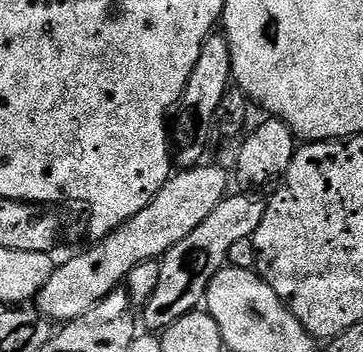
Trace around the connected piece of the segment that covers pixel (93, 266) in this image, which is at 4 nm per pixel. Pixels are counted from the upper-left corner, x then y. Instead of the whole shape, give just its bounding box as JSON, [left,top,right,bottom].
[35,166,230,325]

